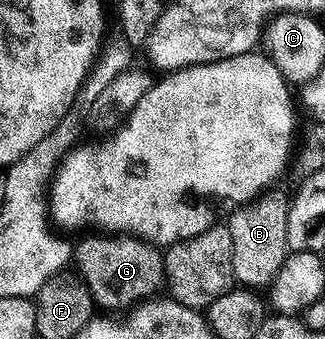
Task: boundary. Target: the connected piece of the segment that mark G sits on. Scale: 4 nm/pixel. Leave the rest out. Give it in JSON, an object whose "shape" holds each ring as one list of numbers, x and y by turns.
{"shape":[[95,236,73,250,73,266,94,298,94,305,130,308,160,293,164,285,163,256,156,247,130,236]]}

